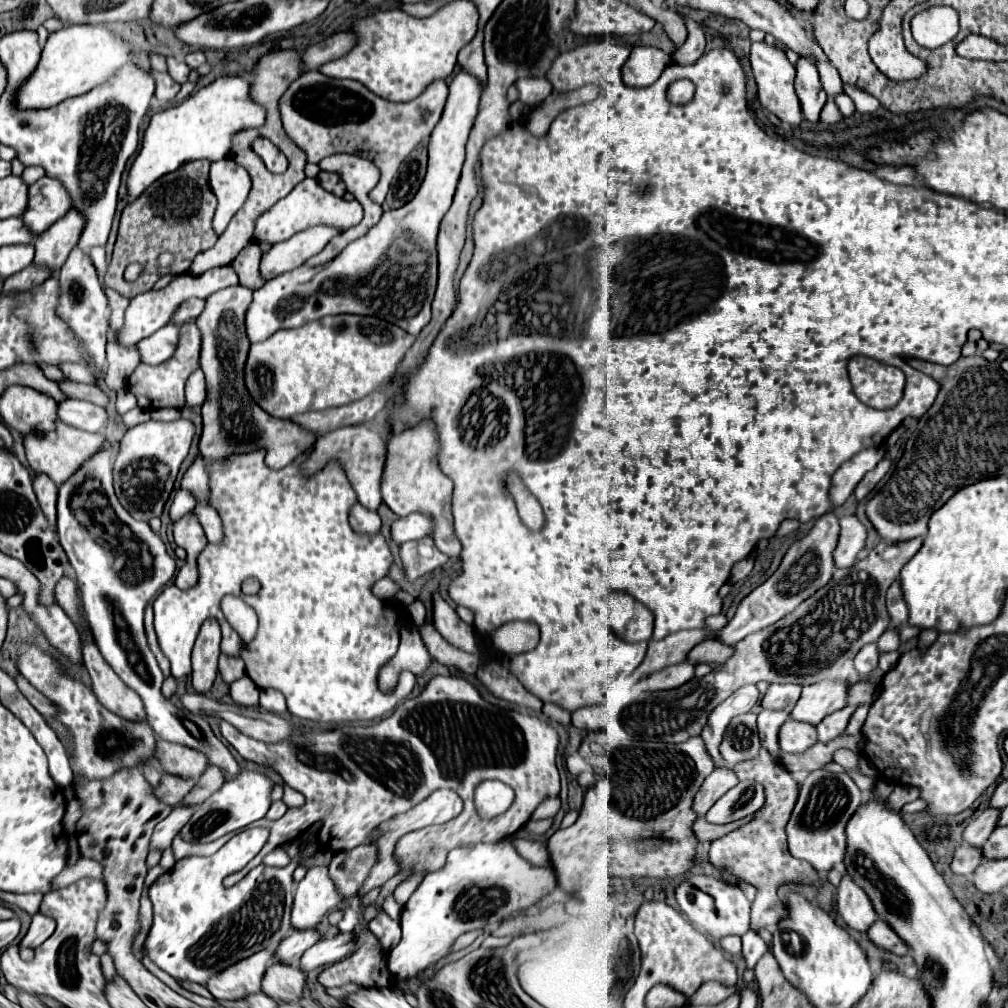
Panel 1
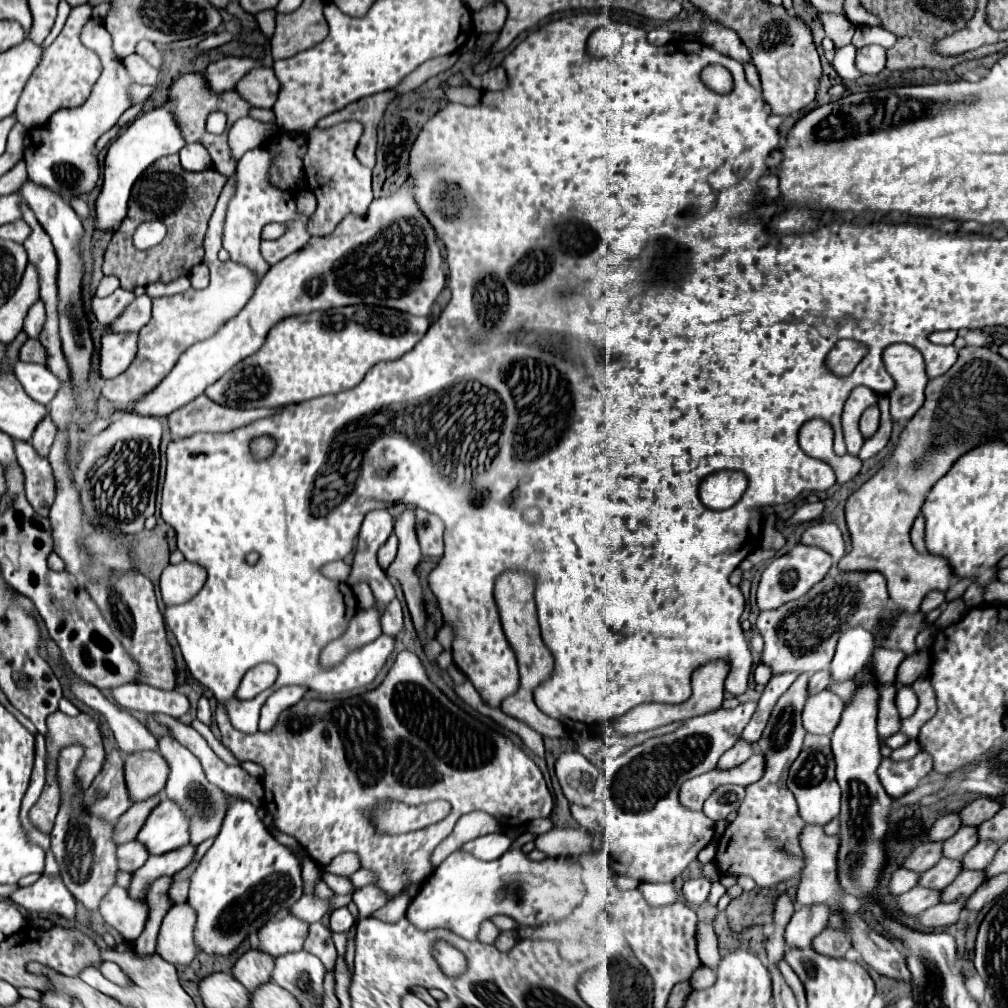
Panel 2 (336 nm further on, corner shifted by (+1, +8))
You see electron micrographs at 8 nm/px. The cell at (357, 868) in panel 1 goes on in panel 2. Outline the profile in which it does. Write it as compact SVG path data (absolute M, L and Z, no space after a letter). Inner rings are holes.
M316 922L310 926L310 932L308 932L308 938L304 942L304 950L318 956L326 968L326 972L334 970L334 964L336 964L336 948L334 948L334 942L332 942L332 932L322 924L322 922Z

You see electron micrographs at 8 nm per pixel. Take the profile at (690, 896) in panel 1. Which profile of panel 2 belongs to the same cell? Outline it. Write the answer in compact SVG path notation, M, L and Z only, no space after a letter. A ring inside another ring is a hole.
M690 878L682 886L682 894L692 906L702 904L706 900L708 892L710 892L710 882L706 878Z

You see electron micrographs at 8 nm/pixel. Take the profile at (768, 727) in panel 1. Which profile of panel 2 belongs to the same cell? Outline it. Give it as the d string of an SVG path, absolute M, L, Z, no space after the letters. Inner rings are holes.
M820 670L814 676L810 676L810 694L818 694L818 692L826 690L830 684L832 684L830 670Z

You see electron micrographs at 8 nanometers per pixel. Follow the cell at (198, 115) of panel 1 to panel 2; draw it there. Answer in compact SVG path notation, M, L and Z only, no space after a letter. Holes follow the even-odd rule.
M156 108L152 112L146 112L138 116L128 128L110 144L106 158L104 158L104 176L102 176L102 190L96 198L96 220L94 226L100 232L112 232L116 230L122 220L126 218L126 208L128 208L128 198L132 184L136 178L158 158L170 156L180 152L184 146L184 138L176 126L174 116L170 114L168 108Z

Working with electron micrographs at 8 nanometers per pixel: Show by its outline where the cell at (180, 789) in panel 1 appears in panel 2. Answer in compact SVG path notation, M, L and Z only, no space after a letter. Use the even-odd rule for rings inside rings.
M120 750L108 754L102 772L84 792L84 808L90 816L98 816L100 820L116 820L130 808L132 800L128 800L128 790L124 788L122 766L124 760Z

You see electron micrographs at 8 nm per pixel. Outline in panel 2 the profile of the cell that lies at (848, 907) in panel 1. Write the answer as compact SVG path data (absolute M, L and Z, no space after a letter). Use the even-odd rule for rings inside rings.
M812 906L798 908L784 930L784 942L788 948L806 948L828 924L828 908Z

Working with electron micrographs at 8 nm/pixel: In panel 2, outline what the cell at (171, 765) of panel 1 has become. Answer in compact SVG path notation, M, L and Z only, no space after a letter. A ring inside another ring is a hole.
M142 752L124 758L128 796L136 802L156 796L168 778L168 764L158 752Z

